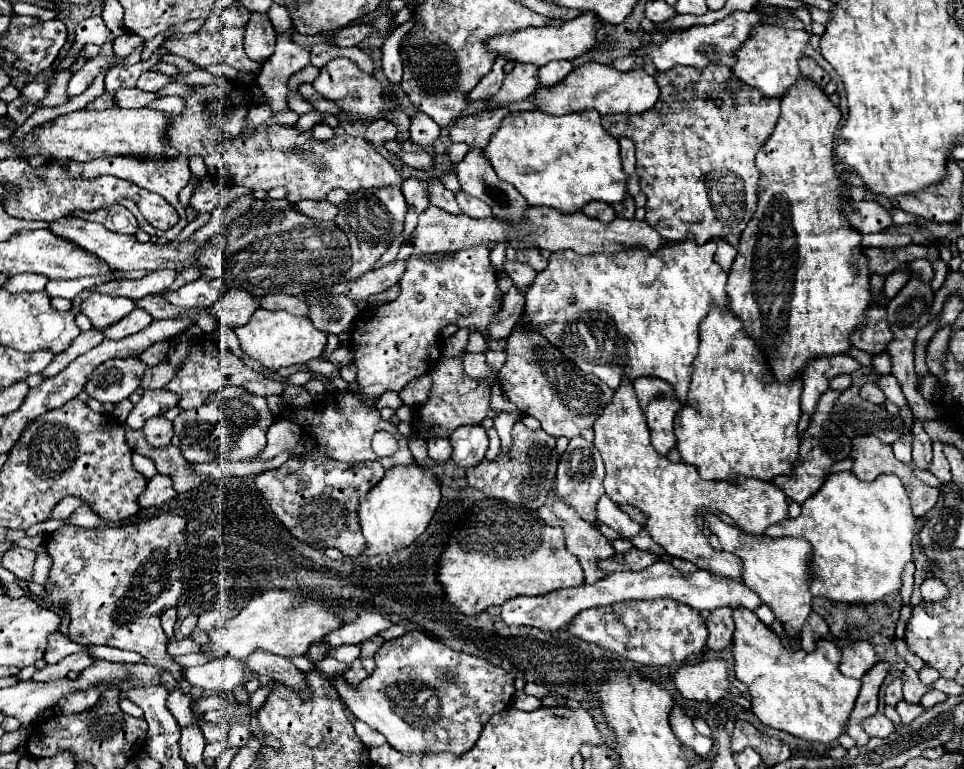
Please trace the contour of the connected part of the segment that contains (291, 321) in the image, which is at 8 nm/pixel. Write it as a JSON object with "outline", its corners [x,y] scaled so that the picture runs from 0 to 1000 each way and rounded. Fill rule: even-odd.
{"outline":[[[269,401],[254,424],[244,429],[244,434],[250,445],[250,455],[258,466],[269,468],[279,481],[289,481],[294,476],[302,476],[308,471],[321,471],[325,466],[331,466],[335,460],[337,447],[339,447],[339,434],[329,429],[321,414],[304,411],[296,403],[281,406],[281,403]]]}

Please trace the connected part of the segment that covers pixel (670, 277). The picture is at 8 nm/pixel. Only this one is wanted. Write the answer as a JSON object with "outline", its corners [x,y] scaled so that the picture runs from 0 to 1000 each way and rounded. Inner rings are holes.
{"outline":[[[711,312],[711,315],[702,315],[698,320],[690,320],[684,328],[665,328],[665,325],[655,325],[655,328],[644,328],[644,330],[613,330],[613,333],[601,333],[592,325],[584,325],[584,328],[576,328],[570,336],[570,346],[557,356],[551,377],[547,377],[545,382],[545,408],[547,408],[547,419],[557,427],[572,447],[576,447],[578,453],[582,453],[582,458],[594,468],[603,481],[617,486],[621,494],[626,494],[628,499],[632,499],[634,505],[640,505],[644,499],[644,489],[650,489],[655,497],[659,492],[665,489],[677,489],[677,492],[686,492],[690,497],[694,497],[702,512],[702,518],[709,525],[721,525],[713,520],[713,505],[715,505],[715,492],[719,484],[719,466],[723,463],[723,453],[725,453],[725,419],[733,411],[733,406],[738,401],[748,401],[754,403],[756,388],[752,380],[752,369],[754,369],[754,356],[750,354],[750,349],[746,349],[746,343],[740,338],[742,330],[742,315],[733,315],[729,320],[721,317],[721,312]]]}

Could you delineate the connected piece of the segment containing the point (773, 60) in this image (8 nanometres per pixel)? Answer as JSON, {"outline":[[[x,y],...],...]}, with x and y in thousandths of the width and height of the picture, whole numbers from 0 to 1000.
{"outline":[[[802,31],[785,34],[779,49],[762,68],[765,83],[760,86],[760,96],[785,114],[791,125],[812,125],[816,114],[829,104],[829,75],[835,73],[839,52],[841,44],[837,39],[821,39]]]}

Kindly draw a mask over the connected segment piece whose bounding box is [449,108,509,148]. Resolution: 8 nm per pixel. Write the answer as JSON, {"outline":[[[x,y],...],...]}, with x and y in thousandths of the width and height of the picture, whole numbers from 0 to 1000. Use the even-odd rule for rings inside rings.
{"outline":[[[528,140],[503,143],[493,151],[476,153],[466,166],[466,179],[470,185],[484,185],[491,192],[503,192],[507,187],[507,177],[518,169],[520,156],[528,148]]]}

